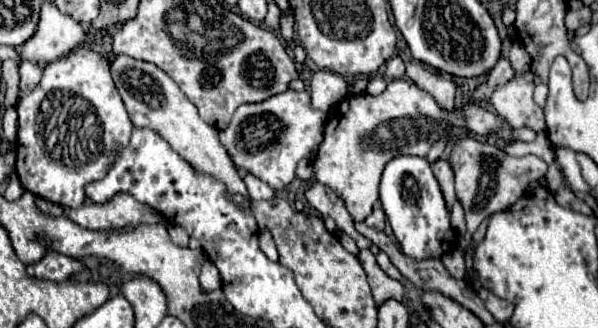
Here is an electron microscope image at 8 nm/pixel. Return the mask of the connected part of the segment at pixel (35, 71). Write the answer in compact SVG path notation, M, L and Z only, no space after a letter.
M27 62L27 64L21 64L21 68L19 68L20 82L19 82L19 95L24 96L28 94L29 91L35 88L35 84L41 80L41 72L43 68L39 66L39 64L31 64L31 62Z

